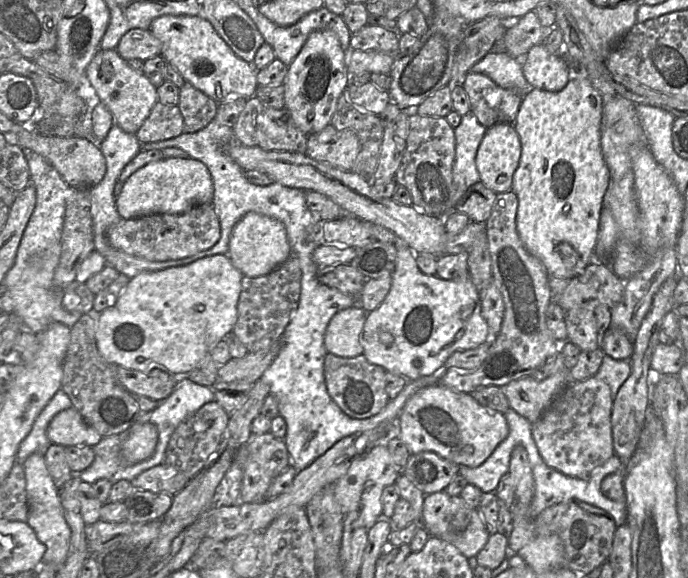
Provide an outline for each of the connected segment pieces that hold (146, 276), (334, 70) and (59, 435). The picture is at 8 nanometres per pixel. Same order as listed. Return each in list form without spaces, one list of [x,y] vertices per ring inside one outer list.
[[[226,254],[208,256],[185,266],[170,267],[158,271],[141,272],[130,279],[126,288],[120,293],[116,304],[99,314],[96,341],[100,354],[108,362],[128,369],[143,371],[152,363],[158,363],[167,368],[172,374],[178,377],[187,378],[187,373],[194,369],[204,356],[210,354],[218,342],[223,340],[228,333],[233,331],[237,321],[237,307],[241,293],[242,278],[243,274],[233,266],[231,260]]]
[[[316,30],[308,36],[302,49],[288,66],[284,81],[284,106],[298,129],[306,135],[317,133],[330,124],[338,99],[347,87],[345,52],[337,36],[330,30]]]
[[[69,408],[57,413],[48,424],[46,434],[51,443],[67,446],[95,446],[102,436],[80,413]]]

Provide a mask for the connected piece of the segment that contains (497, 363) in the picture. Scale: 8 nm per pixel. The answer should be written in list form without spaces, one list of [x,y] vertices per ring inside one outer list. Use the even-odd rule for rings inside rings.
[[[513,191],[497,193],[491,215],[485,223],[493,281],[499,288],[504,302],[501,330],[495,338],[491,338],[488,355],[478,369],[472,372],[459,372],[443,368],[438,382],[443,387],[468,394],[483,386],[502,387],[520,378],[530,377],[550,355],[560,351],[559,342],[553,338],[546,325],[546,311],[552,302],[552,292],[548,283],[549,275],[543,263],[525,248],[519,236],[516,224],[517,210],[518,198]]]

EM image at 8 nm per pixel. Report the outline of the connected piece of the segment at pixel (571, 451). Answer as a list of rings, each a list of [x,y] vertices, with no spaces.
[[[595,376],[572,381],[532,424],[532,435],[544,463],[570,477],[586,477],[614,455],[611,411],[613,396],[608,384]]]

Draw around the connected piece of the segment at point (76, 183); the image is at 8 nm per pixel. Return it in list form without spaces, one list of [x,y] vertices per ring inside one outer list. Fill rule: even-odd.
[[[32,120],[24,124],[14,123],[12,131],[4,135],[8,143],[17,143],[22,149],[30,149],[40,155],[76,190],[91,189],[100,183],[106,172],[101,150],[86,139],[43,135],[36,131],[36,123]]]

